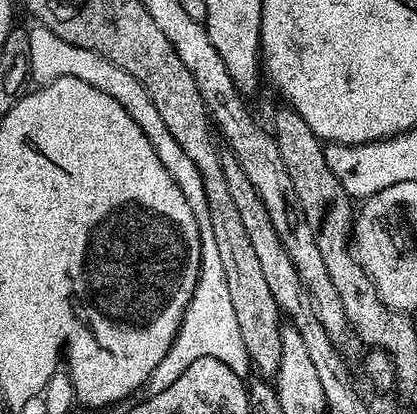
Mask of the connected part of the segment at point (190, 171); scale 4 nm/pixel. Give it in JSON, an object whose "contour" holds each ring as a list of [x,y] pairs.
{"contour":[[[30,26],[28,33],[30,76],[34,80],[37,78],[36,82],[41,85],[59,78],[78,78],[79,81],[93,85],[95,89],[99,89],[121,103],[127,109],[127,113],[131,113],[135,125],[139,125],[139,129],[143,129],[143,133],[151,141],[159,161],[163,161],[167,173],[171,173],[183,197],[187,197],[197,218],[199,229],[202,231],[201,276],[197,282],[193,300],[189,302],[189,307],[185,310],[185,319],[181,322],[181,329],[177,332],[171,349],[163,357],[163,361],[159,361],[155,373],[151,373],[147,384],[148,394],[163,393],[167,385],[175,385],[175,381],[183,377],[187,365],[191,365],[191,361],[199,361],[199,357],[215,357],[226,363],[235,374],[242,377],[248,376],[248,371],[251,371],[249,354],[243,345],[243,337],[239,337],[239,321],[235,321],[235,309],[231,306],[231,292],[227,290],[227,277],[219,261],[219,249],[215,249],[213,232],[209,230],[209,206],[203,189],[203,177],[199,169],[195,169],[195,161],[191,161],[187,153],[179,147],[175,137],[171,137],[167,125],[163,125],[163,117],[159,117],[155,105],[151,105],[151,97],[147,97],[147,89],[143,89],[143,85],[139,85],[139,81],[135,81],[131,73],[119,69],[119,65],[111,65],[111,61],[99,57],[99,53],[91,53],[91,49],[79,49],[63,41],[63,37],[55,37],[55,33],[51,33],[51,29],[46,27]]]}

